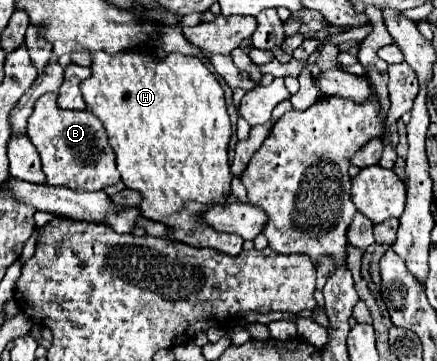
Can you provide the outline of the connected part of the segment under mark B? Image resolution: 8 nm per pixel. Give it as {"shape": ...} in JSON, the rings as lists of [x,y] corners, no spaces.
{"shape":[[[55,92],[43,94],[35,102],[27,126],[27,136],[41,156],[47,184],[65,186],[71,190],[95,192],[121,180],[115,168],[115,154],[107,142],[103,124],[89,110],[81,110],[81,112],[61,110],[57,106]]]}

